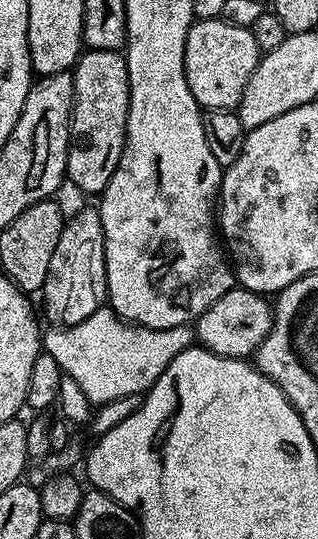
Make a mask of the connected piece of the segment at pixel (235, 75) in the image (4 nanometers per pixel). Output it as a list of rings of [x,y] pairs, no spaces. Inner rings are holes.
[[[196,20],[185,38],[185,78],[189,82],[189,90],[193,90],[193,98],[197,98],[200,109],[213,108],[238,109],[241,94],[245,94],[245,86],[259,65],[260,50],[249,28],[233,26],[228,20]]]

